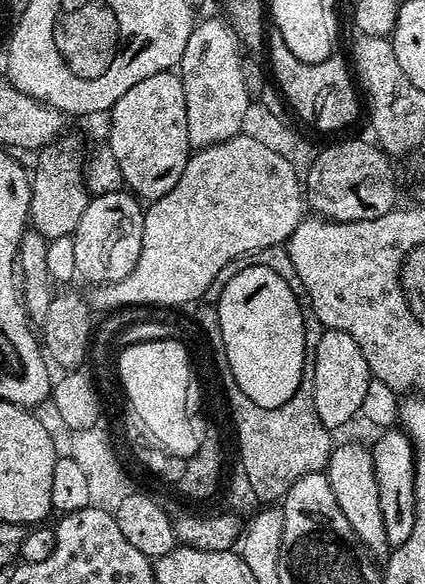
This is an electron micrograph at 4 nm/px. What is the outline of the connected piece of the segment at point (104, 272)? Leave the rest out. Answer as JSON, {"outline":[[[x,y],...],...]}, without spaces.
{"outline":[[[127,190],[92,195],[73,233],[78,275],[84,276],[91,286],[112,284],[125,278],[137,266],[141,254],[144,211],[144,205]]]}

